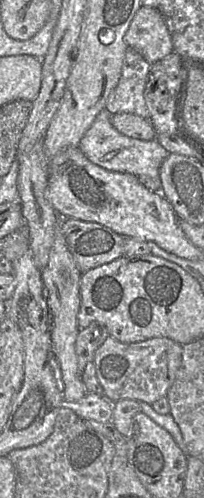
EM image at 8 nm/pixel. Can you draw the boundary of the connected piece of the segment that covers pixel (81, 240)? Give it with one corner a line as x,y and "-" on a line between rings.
62,218
62,231
76,266
83,274
124,256
124,237
95,222

